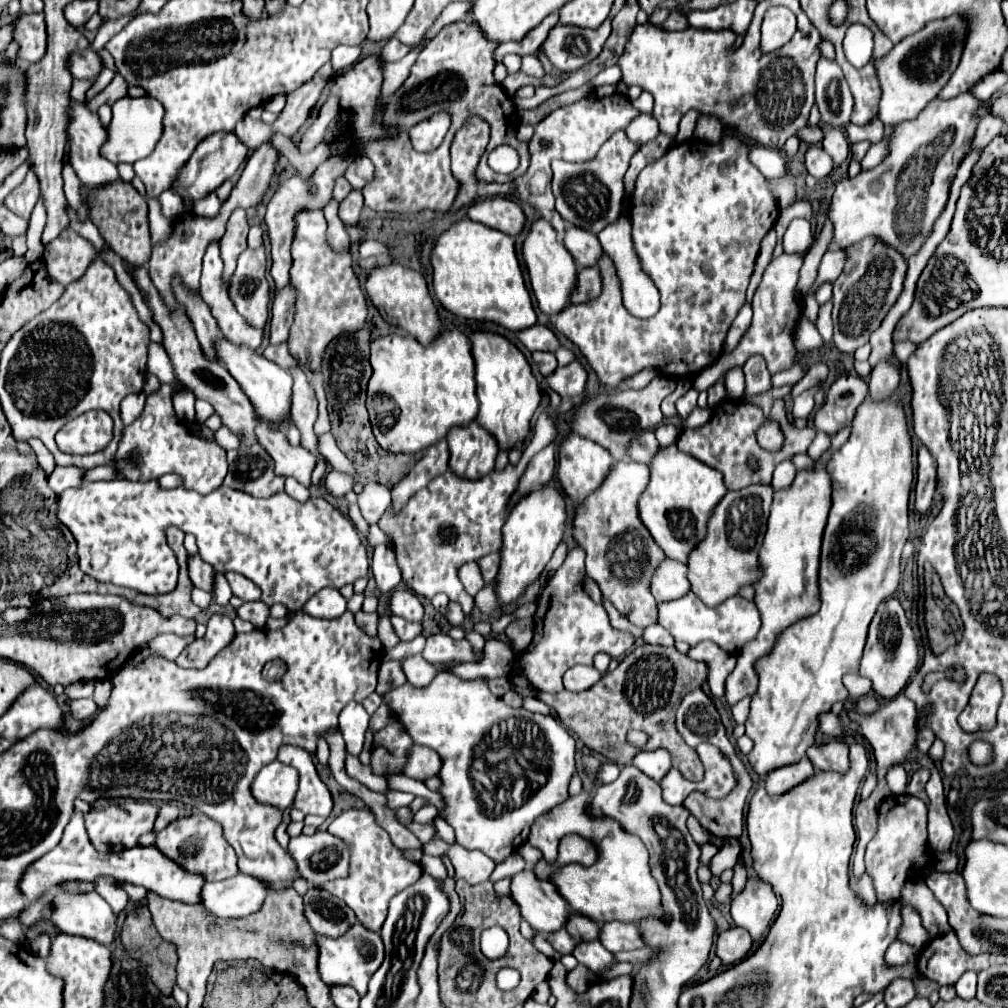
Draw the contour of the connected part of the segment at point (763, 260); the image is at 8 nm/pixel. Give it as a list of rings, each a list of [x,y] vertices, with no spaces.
[[[771,229],[761,242],[760,252],[756,260],[754,271],[750,277],[750,283],[746,291],[746,301],[751,303],[753,295],[762,280],[763,273],[772,259],[772,253],[777,243],[777,235]]]

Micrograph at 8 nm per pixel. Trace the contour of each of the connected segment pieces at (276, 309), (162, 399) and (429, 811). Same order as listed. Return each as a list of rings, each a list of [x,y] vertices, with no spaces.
[[[284,287],[272,303],[270,321],[270,345],[280,345],[288,339],[288,331],[294,319],[294,289]]]
[[[178,381],[164,383],[156,393],[146,397],[144,411],[138,415],[138,419],[122,429],[122,441],[114,455],[114,467],[128,481],[150,481],[162,477],[164,473],[178,473],[184,477],[186,489],[208,495],[222,485],[228,471],[226,451],[216,441],[198,437],[192,429],[178,421],[172,407],[172,397],[180,387],[184,385]]]
[[[428,803],[428,805],[424,805],[424,807],[420,807],[420,809],[416,811],[414,821],[418,821],[418,823],[432,823],[432,819],[436,817],[436,813],[438,813],[438,809]]]

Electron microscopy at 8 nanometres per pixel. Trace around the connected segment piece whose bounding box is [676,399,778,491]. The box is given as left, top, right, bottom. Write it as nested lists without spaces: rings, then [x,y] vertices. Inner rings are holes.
[[[724,401],[722,405],[714,407],[712,419],[698,427],[698,429],[684,429],[678,437],[678,449],[682,453],[688,453],[702,463],[718,469],[724,473],[724,483],[728,491],[738,491],[742,487],[748,487],[752,483],[770,483],[772,481],[772,471],[778,463],[770,461],[770,455],[766,455],[758,441],[756,441],[756,431],[762,427],[766,421],[766,415],[762,413],[760,407],[744,403],[744,401]],[[754,457],[758,461],[758,469],[748,467],[748,459]]]

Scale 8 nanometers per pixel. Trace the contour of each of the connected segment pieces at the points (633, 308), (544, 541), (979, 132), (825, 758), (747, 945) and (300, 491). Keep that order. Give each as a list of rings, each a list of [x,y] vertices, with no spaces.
[[[622,213],[618,221],[610,223],[600,235],[600,245],[604,249],[604,253],[614,261],[614,267],[618,271],[618,279],[620,279],[620,289],[622,289],[622,301],[624,307],[640,319],[648,319],[654,317],[660,309],[660,293],[656,289],[656,285],[650,281],[650,277],[646,275],[646,271],[642,269],[642,263],[638,261],[638,253],[634,253],[634,241],[632,241],[632,225],[630,225],[630,215]]]
[[[548,481],[544,487],[532,489],[528,495],[518,499],[518,503],[510,509],[508,519],[502,527],[502,563],[498,571],[498,605],[502,607],[504,603],[516,601],[526,585],[538,579],[538,575],[544,571],[546,563],[550,561],[556,545],[562,541],[564,529],[566,529],[568,513],[566,513],[566,503],[564,495],[556,489],[554,481]]]
[[[988,113],[982,117],[978,129],[976,129],[976,135],[974,135],[974,141],[972,141],[972,147],[986,147],[996,135],[1000,135],[1004,131],[1004,119],[994,115],[994,113]]]
[[[830,739],[828,743],[822,745],[812,745],[808,749],[808,757],[816,767],[824,771],[846,773],[850,766],[848,743],[838,739]]]
[[[730,927],[722,931],[716,939],[716,955],[722,959],[722,965],[736,965],[746,959],[752,949],[752,939],[746,929]]]
[[[292,477],[290,479],[286,479],[286,485],[284,485],[284,491],[290,495],[290,497],[294,497],[294,499],[298,499],[298,501],[306,501],[308,497],[310,497],[310,493],[308,493],[308,489],[302,485],[302,483],[298,483],[298,481],[294,481]]]

